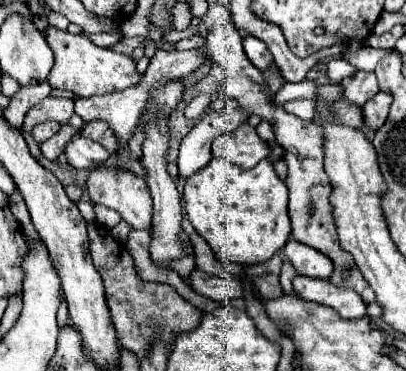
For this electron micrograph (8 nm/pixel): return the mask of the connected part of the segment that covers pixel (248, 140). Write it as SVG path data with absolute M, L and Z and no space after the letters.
M242 123L234 131L216 137L212 143L212 155L224 157L242 169L250 169L270 155L270 147L258 137L250 123Z

